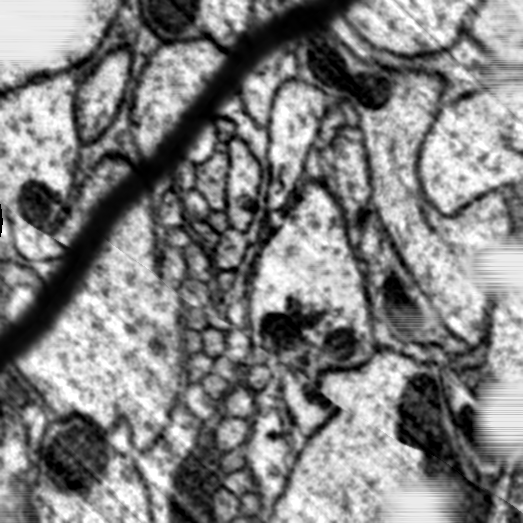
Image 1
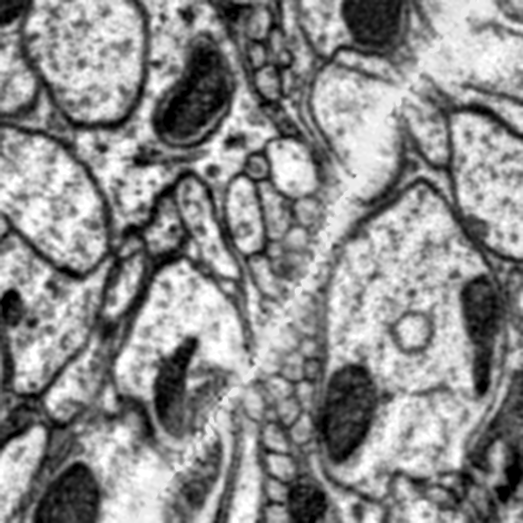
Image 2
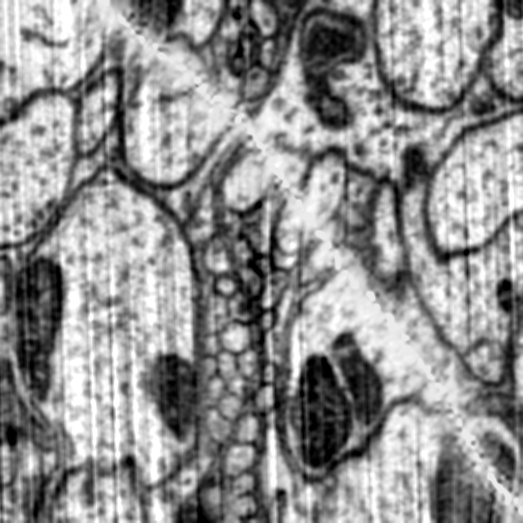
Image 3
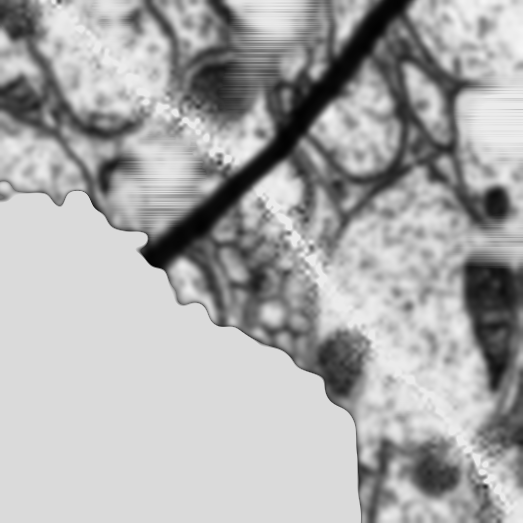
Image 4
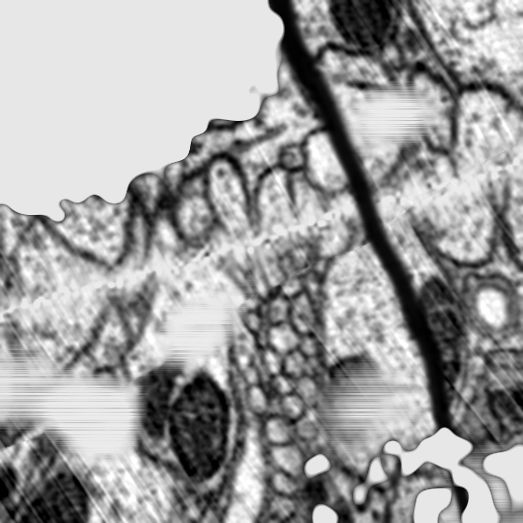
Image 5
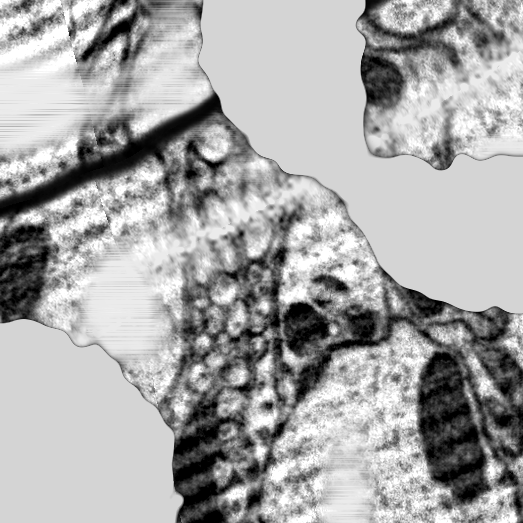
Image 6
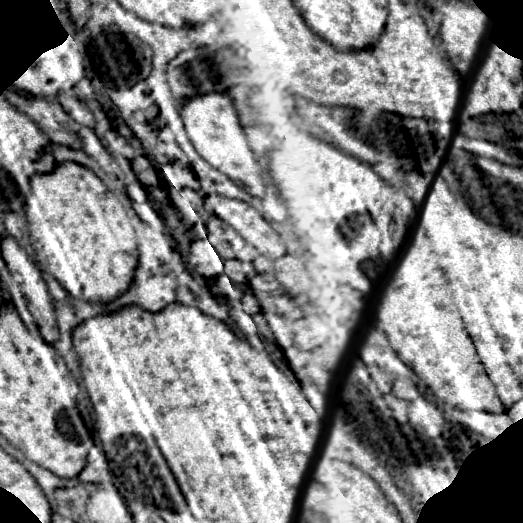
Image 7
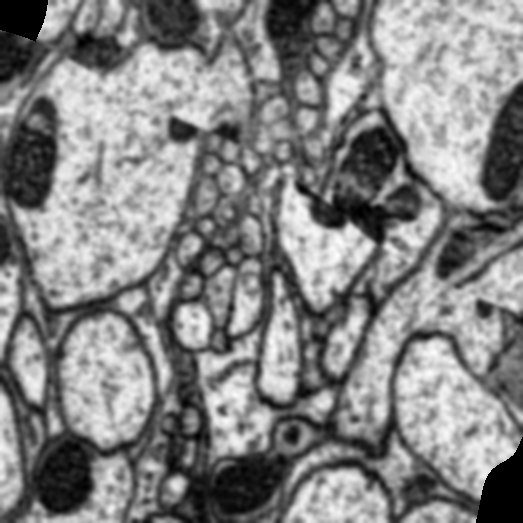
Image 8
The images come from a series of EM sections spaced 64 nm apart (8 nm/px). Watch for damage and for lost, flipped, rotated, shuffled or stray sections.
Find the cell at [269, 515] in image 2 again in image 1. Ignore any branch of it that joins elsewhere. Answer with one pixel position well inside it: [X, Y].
[239, 483]

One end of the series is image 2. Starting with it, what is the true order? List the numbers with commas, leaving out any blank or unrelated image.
2, 5, 3, 4, 8, 1, 6, 7

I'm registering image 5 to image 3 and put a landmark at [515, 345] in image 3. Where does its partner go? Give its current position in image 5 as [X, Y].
[14, 343]

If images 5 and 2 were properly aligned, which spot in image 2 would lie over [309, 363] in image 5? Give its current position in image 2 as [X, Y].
[310, 365]

